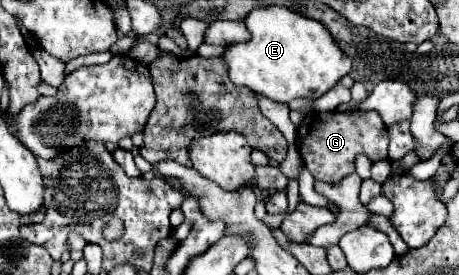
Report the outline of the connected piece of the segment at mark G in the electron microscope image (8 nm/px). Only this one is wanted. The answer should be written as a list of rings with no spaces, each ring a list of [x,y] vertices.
[[[375,110],[363,112],[313,112],[307,114],[297,130],[297,148],[305,162],[305,166],[311,170],[315,180],[323,180],[329,184],[341,182],[347,174],[351,174],[353,160],[357,154],[367,154],[373,162],[387,158],[387,126],[383,126],[383,120]]]

